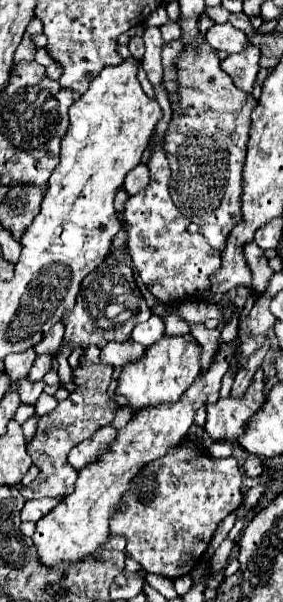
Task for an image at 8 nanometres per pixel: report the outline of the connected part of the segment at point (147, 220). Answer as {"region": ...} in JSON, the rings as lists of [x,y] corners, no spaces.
{"region":[[[148,26],[144,30],[144,44],[146,44],[146,52],[142,58],[142,68],[148,74],[148,80],[154,86],[154,94],[156,100],[162,108],[162,120],[156,124],[154,136],[156,142],[150,148],[150,160],[148,160],[148,168],[152,174],[150,186],[134,196],[128,198],[126,206],[124,206],[124,218],[128,222],[128,254],[132,256],[134,266],[140,272],[142,282],[150,288],[150,292],[164,304],[174,304],[174,302],[182,302],[188,296],[196,296],[196,298],[204,298],[208,286],[212,286],[212,274],[216,274],[216,270],[220,270],[222,266],[222,258],[216,250],[212,250],[212,246],[208,246],[206,238],[202,234],[190,234],[188,232],[188,218],[184,218],[180,214],[180,210],[176,210],[170,192],[168,192],[168,178],[172,176],[172,172],[168,170],[168,158],[164,158],[164,134],[168,130],[168,122],[172,120],[172,104],[168,100],[168,90],[164,88],[164,80],[162,80],[162,62],[160,62],[160,52],[162,52],[162,34],[158,26]]]}

